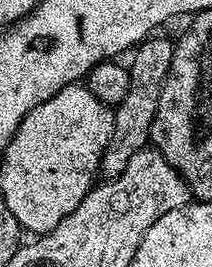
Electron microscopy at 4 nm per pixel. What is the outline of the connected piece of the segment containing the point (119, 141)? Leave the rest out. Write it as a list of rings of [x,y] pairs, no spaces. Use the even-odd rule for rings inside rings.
[[[150,35],[132,53],[133,64],[128,65],[131,90],[127,90],[127,98],[123,98],[123,102],[115,106],[113,133],[105,147],[105,153],[101,155],[99,172],[106,181],[115,180],[119,174],[123,174],[123,170],[127,170],[127,162],[131,162],[136,152],[150,143],[151,122],[155,122],[155,110],[159,110],[159,94],[173,57],[174,41],[161,35]]]

